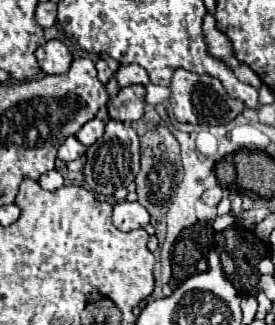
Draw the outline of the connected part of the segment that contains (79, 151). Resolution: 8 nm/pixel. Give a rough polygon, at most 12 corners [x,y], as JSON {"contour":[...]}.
{"contour":[[74,136],[66,138],[58,148],[64,162],[80,158],[86,146]]}

